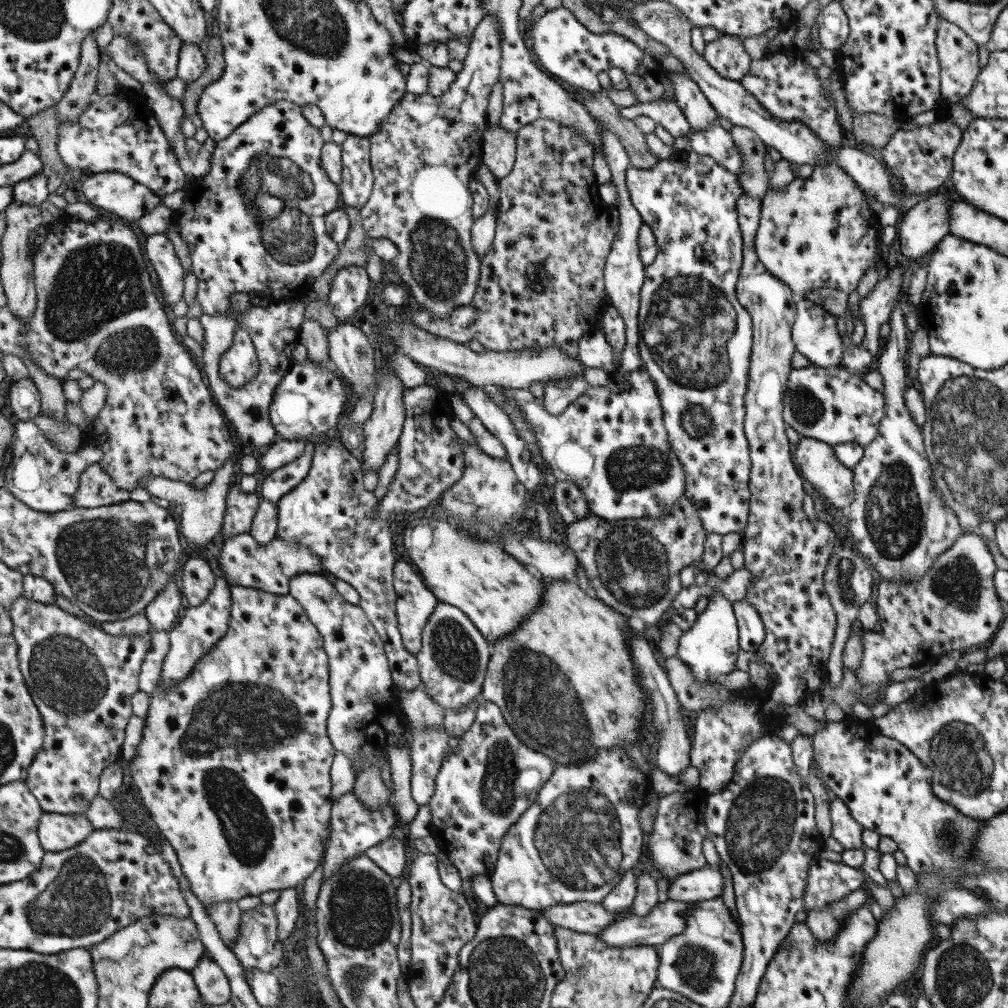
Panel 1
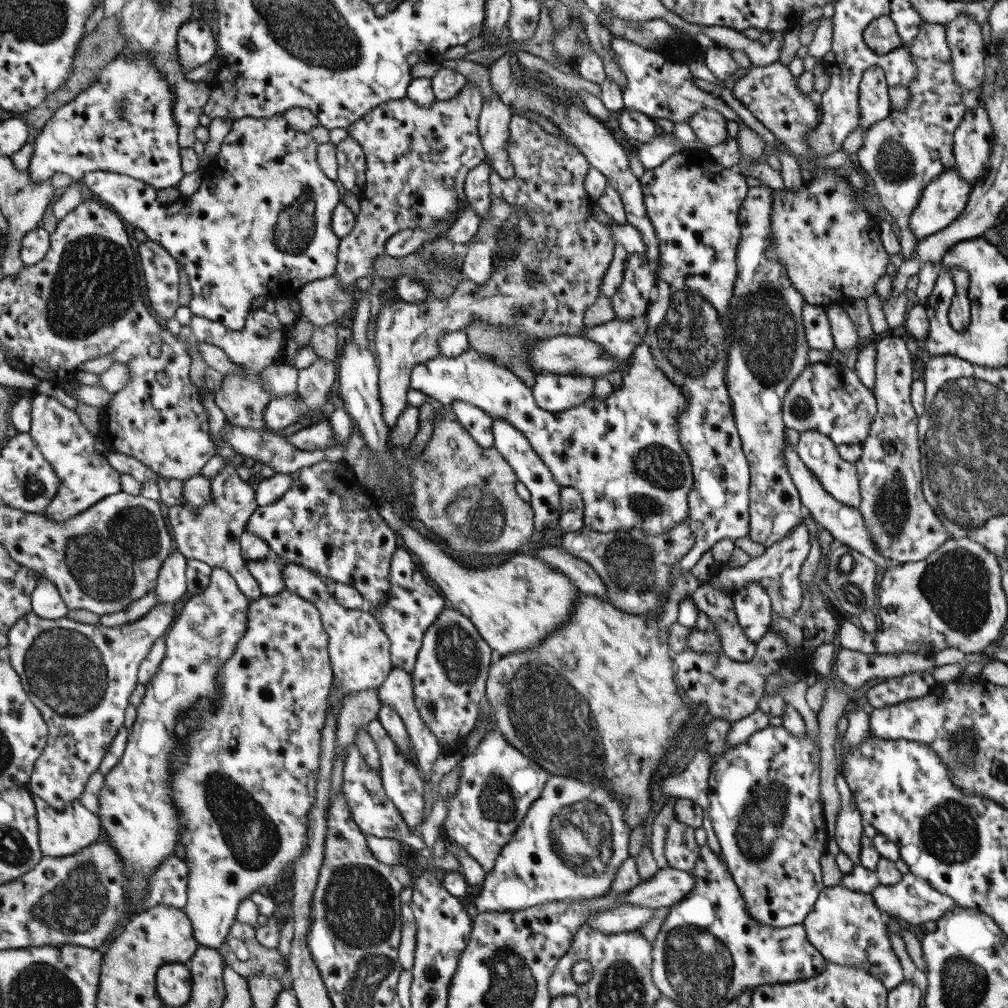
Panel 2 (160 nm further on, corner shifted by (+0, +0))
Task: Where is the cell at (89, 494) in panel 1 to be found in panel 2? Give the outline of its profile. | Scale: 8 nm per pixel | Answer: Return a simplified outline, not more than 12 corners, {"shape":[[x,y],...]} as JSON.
{"shape":[[38,392],[30,433],[60,478],[67,522],[123,491],[76,410]]}

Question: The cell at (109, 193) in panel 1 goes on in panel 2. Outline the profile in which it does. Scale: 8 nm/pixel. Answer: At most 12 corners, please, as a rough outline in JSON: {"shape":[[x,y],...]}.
{"shape":[[284,113],[233,122],[199,188],[83,182],[183,266],[193,315],[338,271],[343,190]]}

